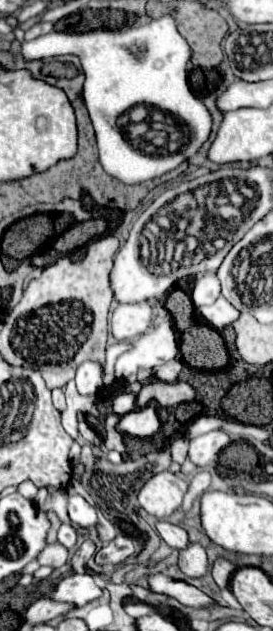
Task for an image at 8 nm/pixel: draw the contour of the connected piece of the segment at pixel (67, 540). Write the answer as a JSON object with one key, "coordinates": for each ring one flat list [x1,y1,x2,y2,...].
{"coordinates":[[62,525,58,531,58,543,62,543,66,549,72,549,76,545,76,531,72,525]]}

